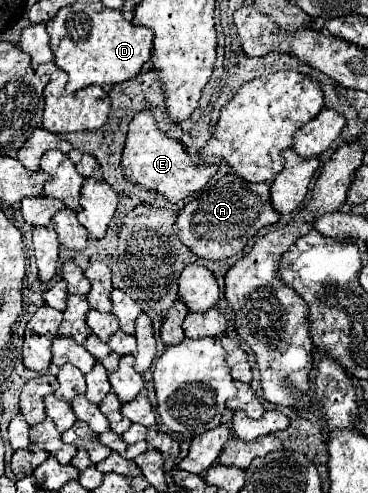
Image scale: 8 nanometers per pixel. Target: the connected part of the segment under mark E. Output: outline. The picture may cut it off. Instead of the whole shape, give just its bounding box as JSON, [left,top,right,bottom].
[122,109,218,203]

